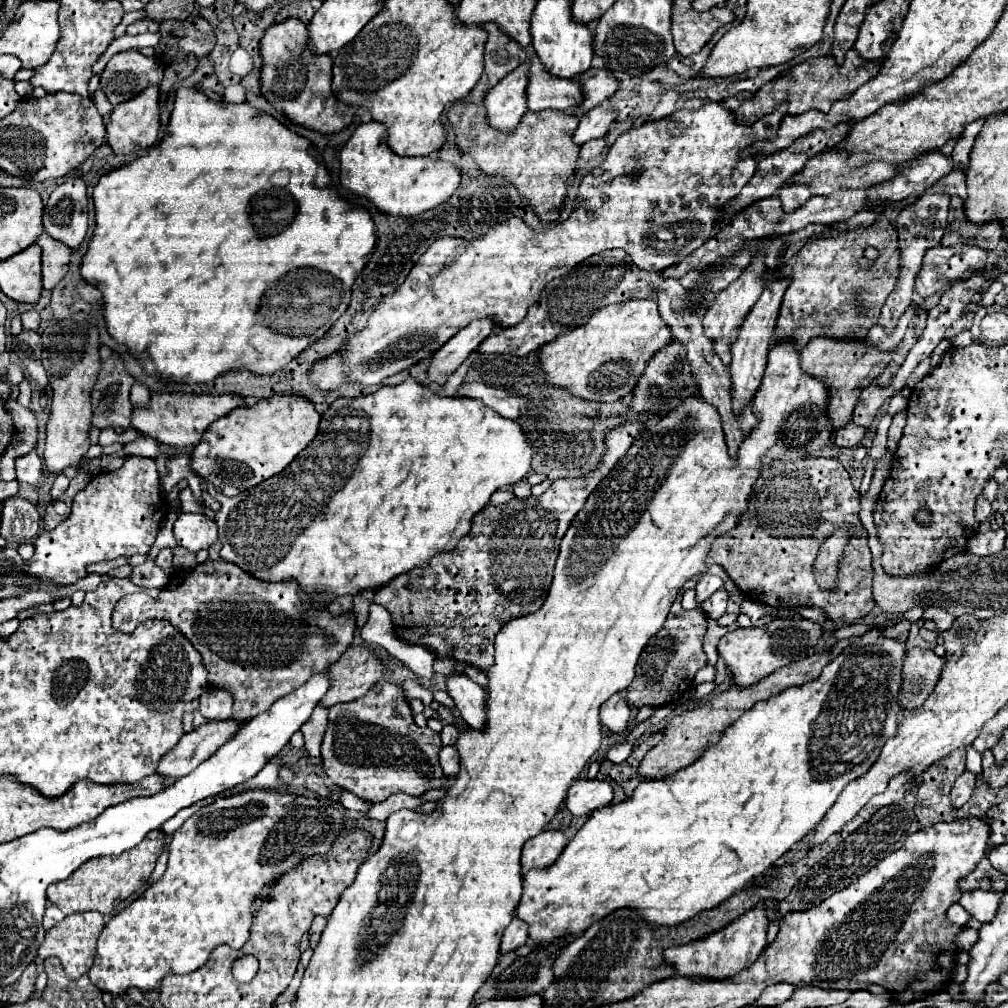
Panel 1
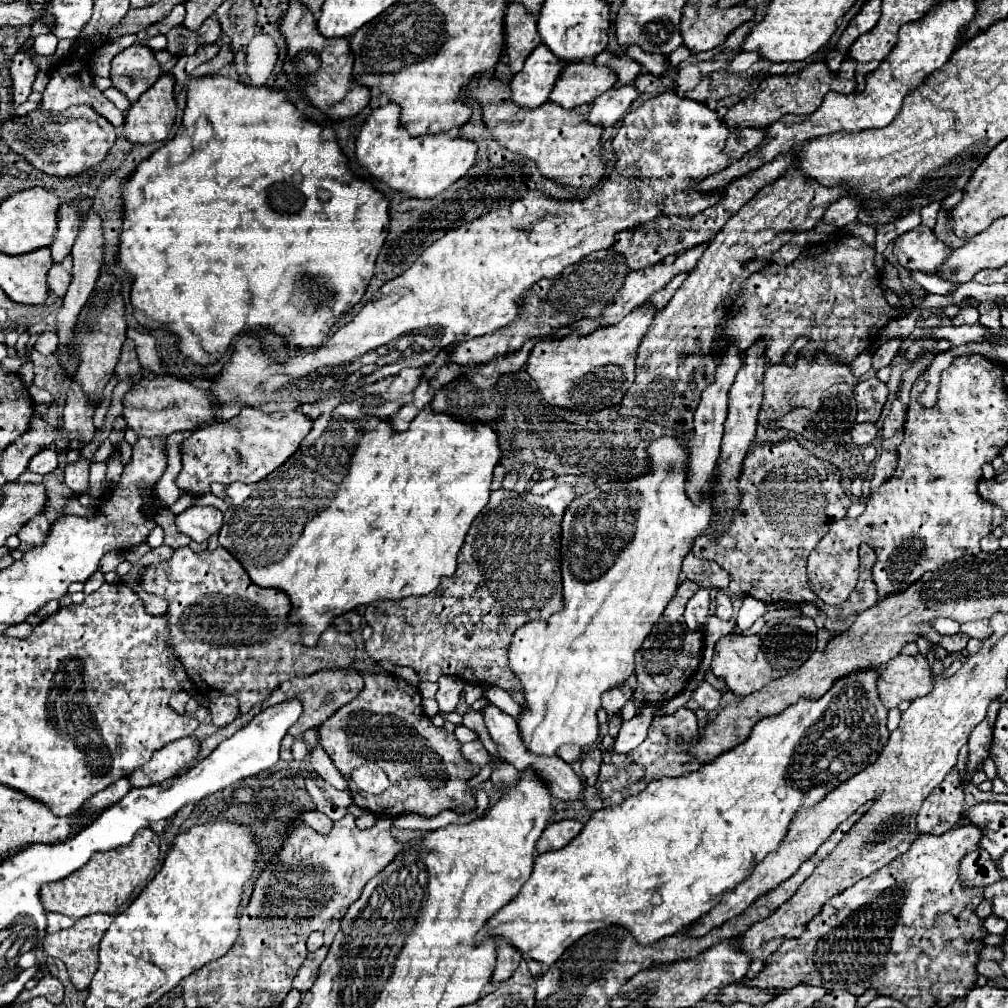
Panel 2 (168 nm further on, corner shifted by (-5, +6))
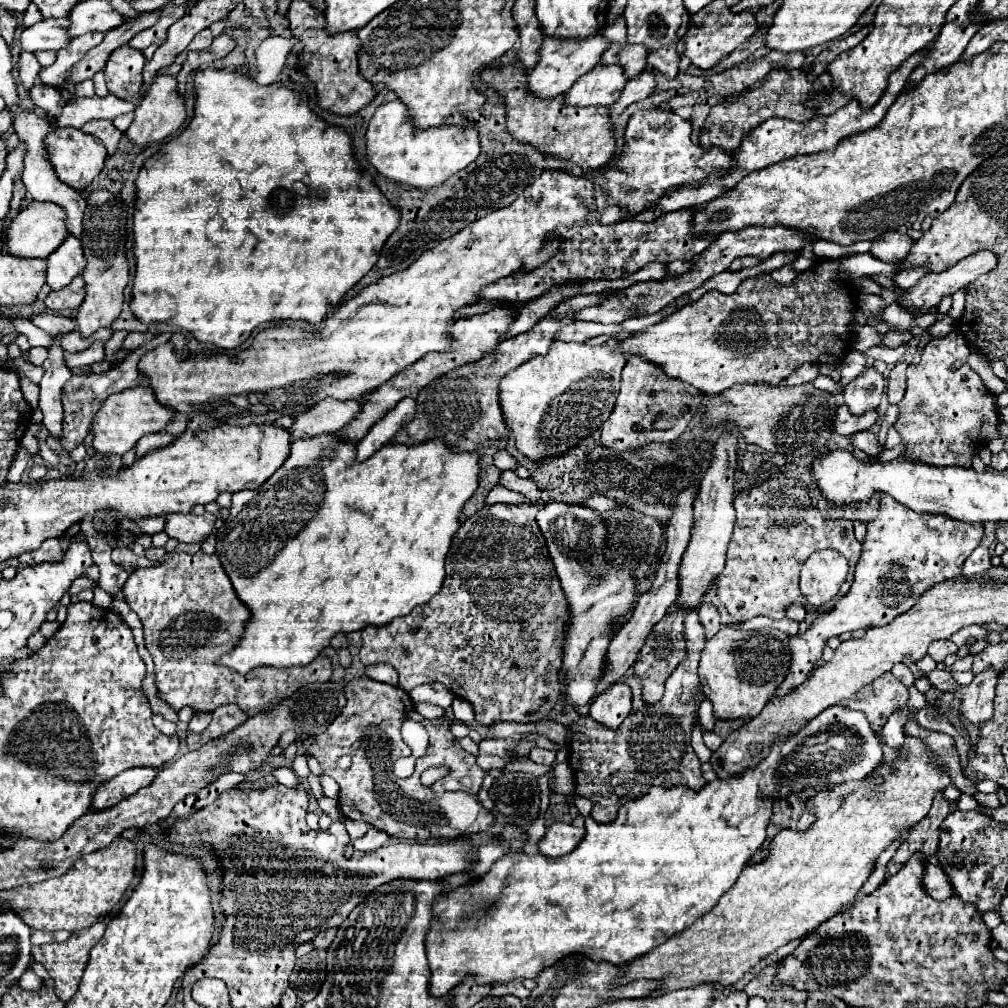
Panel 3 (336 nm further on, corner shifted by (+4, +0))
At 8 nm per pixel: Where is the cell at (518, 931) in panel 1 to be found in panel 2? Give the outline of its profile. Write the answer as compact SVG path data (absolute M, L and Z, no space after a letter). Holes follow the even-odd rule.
M502 938L498 942L498 964L492 974L492 982L508 980L514 974L514 970L518 968L520 960L522 960L522 956L518 954L518 950L514 950L514 946L510 946L510 942L506 942L506 938Z

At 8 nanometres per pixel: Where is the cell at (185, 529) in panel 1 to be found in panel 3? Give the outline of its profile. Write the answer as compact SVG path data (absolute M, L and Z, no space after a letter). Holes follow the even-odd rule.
M205 512L201 516L195 514L169 514L165 518L165 532L169 538L175 538L185 544L203 542L215 526L215 516Z

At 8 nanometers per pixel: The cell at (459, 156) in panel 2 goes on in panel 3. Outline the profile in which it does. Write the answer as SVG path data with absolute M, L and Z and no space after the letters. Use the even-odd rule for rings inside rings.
M401 100L385 102L375 110L365 140L369 162L377 172L413 188L433 188L443 184L447 178L469 166L481 152L475 128L443 122L441 126L419 130Z

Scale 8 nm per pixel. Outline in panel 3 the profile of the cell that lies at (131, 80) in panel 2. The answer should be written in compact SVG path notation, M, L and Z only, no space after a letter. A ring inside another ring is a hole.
M131 46L117 48L117 52L109 56L109 62L105 66L105 80L109 92L121 100L139 100L143 86L143 66L143 52Z

